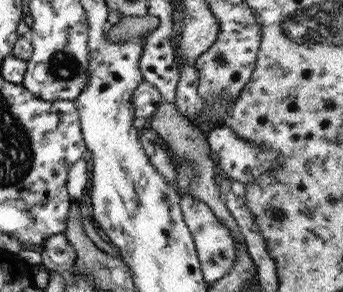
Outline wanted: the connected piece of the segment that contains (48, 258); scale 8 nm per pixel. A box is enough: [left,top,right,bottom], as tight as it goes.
[40,235,76,274]

